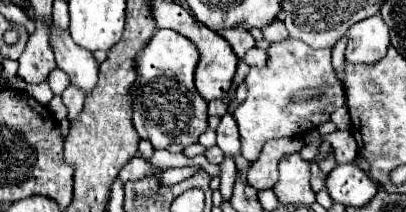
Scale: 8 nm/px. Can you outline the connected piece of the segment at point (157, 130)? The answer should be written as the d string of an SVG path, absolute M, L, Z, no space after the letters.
M159 29L153 39L143 47L137 57L139 75L133 83L133 123L141 139L149 139L155 149L165 149L167 145L193 145L199 135L207 129L207 101L199 95L193 85L193 73L199 63L199 49L181 33L173 29Z

